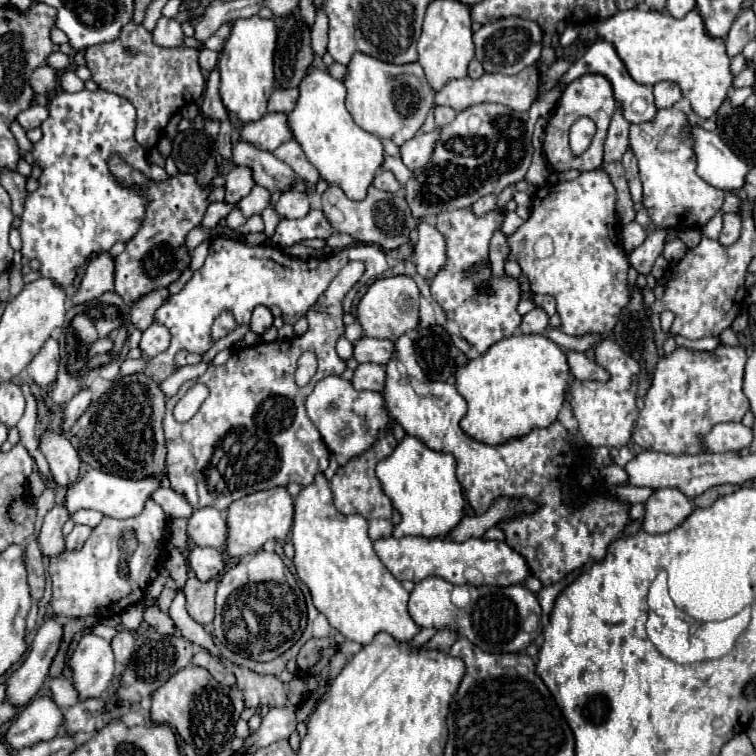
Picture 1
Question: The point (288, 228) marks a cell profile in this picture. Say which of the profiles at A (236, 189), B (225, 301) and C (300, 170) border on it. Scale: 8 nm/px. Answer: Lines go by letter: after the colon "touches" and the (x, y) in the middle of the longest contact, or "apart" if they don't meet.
A: apart
B: touches (276, 245)
C: apart

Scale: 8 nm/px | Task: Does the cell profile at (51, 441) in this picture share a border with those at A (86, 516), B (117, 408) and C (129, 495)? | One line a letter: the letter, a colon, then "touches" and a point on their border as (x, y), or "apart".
A: apart
B: touches (78, 455)
C: touches (77, 480)

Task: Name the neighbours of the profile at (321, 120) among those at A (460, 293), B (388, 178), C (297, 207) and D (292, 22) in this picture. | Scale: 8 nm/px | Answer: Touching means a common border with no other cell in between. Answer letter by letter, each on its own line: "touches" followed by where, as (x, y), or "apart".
A: apart
B: touches (375, 175)
C: apart
D: touches (302, 79)

